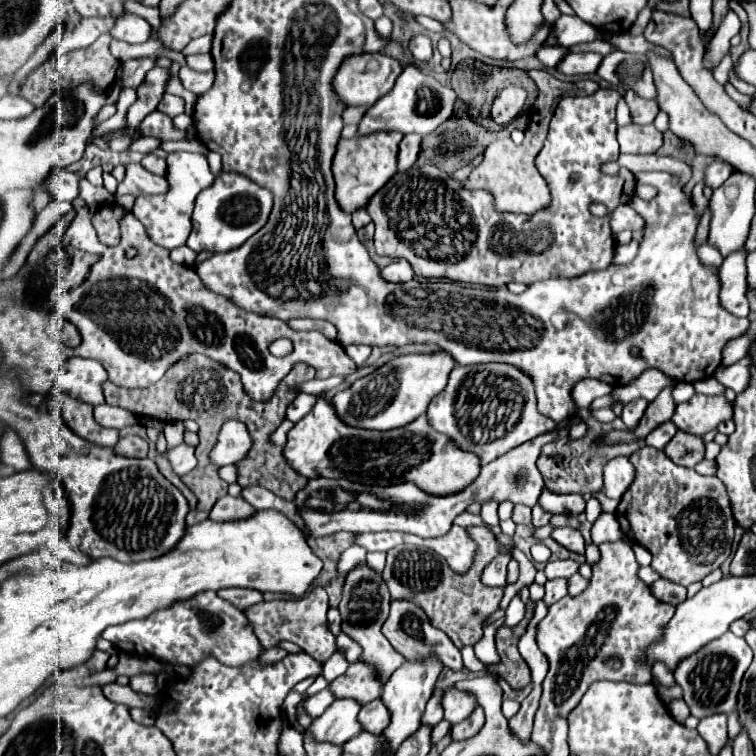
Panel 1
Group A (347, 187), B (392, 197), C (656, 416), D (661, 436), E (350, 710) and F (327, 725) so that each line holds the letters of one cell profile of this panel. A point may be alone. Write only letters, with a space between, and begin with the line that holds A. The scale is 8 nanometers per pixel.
A
B
C
D
E F

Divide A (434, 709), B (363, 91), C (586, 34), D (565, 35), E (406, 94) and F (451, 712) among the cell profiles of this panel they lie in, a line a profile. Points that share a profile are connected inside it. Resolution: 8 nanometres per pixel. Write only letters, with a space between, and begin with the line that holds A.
A
B
C D
E
F

